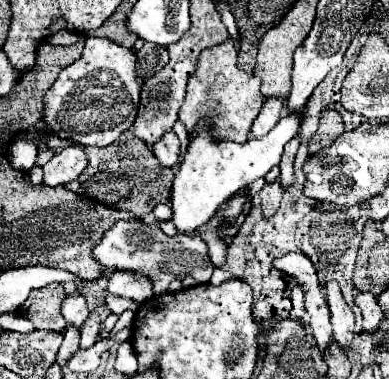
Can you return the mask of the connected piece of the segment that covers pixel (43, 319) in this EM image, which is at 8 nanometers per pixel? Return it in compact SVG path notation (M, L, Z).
M51 283L43 289L31 291L29 299L19 307L19 315L29 319L35 329L63 331L67 327L61 315L61 303L65 299L63 285Z

